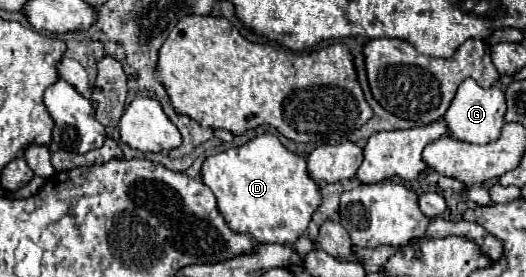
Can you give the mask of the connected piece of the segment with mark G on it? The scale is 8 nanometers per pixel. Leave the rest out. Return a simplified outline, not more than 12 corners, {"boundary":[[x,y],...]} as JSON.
{"boundary":[[464,80],[442,122],[452,138],[486,144],[504,126],[502,88]]}

